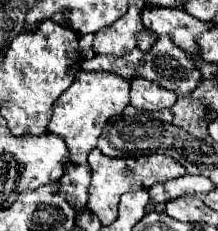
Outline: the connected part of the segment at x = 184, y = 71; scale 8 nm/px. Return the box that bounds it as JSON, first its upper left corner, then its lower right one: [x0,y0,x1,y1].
[82,36,202,96]

